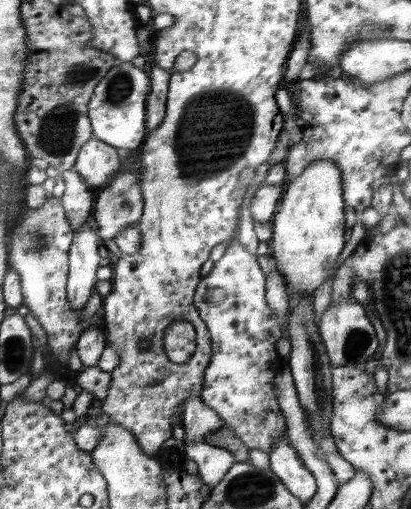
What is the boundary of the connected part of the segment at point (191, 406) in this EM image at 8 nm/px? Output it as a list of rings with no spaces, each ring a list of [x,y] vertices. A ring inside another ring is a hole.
[[[192,395],[184,401],[181,426],[185,430],[184,443],[203,440],[206,433],[210,433],[220,426],[225,426],[222,418],[207,404],[204,404],[201,395]]]

